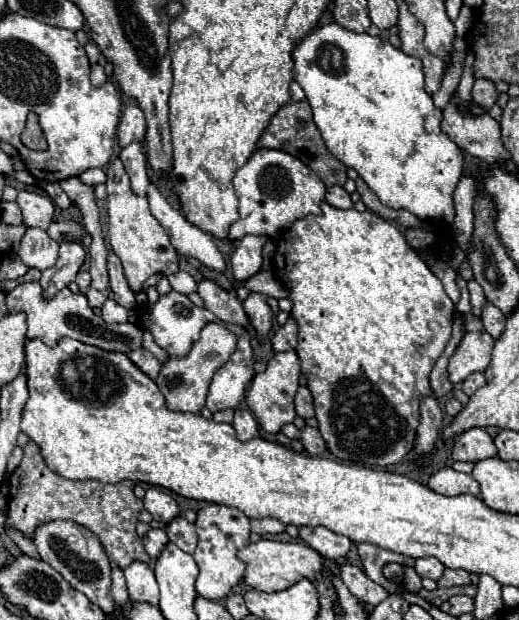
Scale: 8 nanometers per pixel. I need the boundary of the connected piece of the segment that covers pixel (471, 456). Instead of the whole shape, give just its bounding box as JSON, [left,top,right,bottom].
[451,427,497,463]

